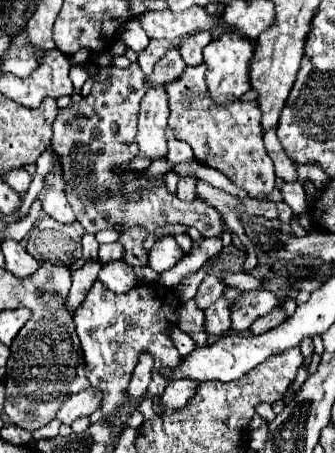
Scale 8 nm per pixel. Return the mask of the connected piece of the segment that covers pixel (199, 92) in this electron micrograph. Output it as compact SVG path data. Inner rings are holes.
M206 65L186 67L178 81L166 85L170 101L168 125L174 129L176 139L188 143L194 151L196 161L212 169L222 171L232 183L244 189L250 197L258 201L268 201L268 195L274 191L276 171L272 159L266 153L262 143L262 123L260 107L256 101L232 101L218 105L210 99L206 85Z

